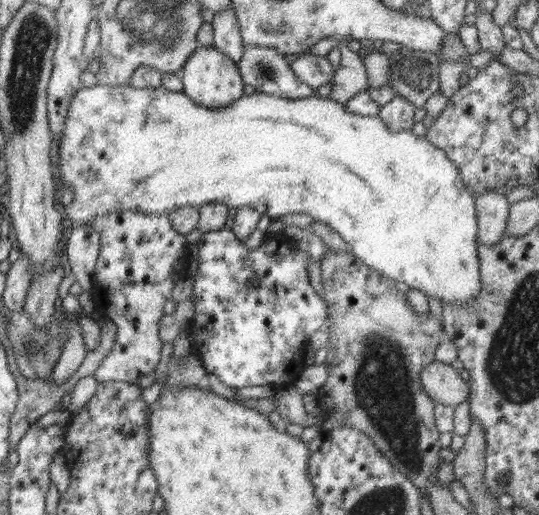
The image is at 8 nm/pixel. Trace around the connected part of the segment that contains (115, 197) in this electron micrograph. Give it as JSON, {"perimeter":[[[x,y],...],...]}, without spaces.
{"perimeter":[[[93,85],[83,86],[72,98],[68,106],[68,117],[64,123],[64,137],[59,141],[58,165],[60,165],[60,189],[56,200],[64,212],[64,220],[69,224],[90,226],[97,215],[110,215],[115,211],[136,210],[144,215],[160,215],[176,208],[200,208],[205,203],[223,202],[228,207],[251,207],[261,215],[278,218],[287,213],[303,213],[315,217],[317,221],[326,223],[340,234],[348,243],[351,254],[355,255],[363,265],[374,269],[382,277],[395,282],[404,282],[410,288],[417,289],[427,296],[431,295],[444,302],[452,302],[461,306],[475,300],[480,293],[480,264],[477,254],[477,217],[475,197],[468,185],[463,182],[456,164],[448,159],[446,152],[438,149],[424,137],[414,135],[412,130],[392,132],[386,128],[379,115],[362,116],[350,113],[345,104],[332,98],[321,98],[320,95],[288,99],[264,92],[244,94],[239,100],[221,108],[208,109],[199,106],[183,91],[173,92],[163,85],[157,88],[138,89],[128,86]]]}

